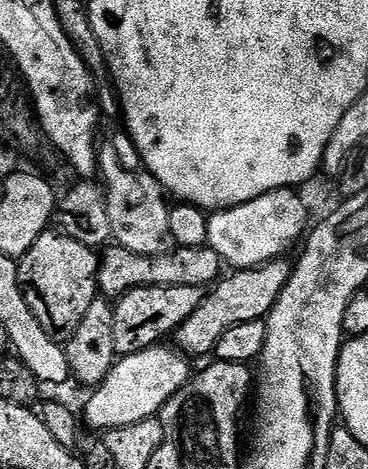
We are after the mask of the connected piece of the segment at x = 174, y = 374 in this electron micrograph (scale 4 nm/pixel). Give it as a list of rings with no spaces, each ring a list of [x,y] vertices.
[[[158,343],[151,349],[140,349],[137,353],[126,353],[117,359],[110,373],[100,385],[92,390],[91,403],[83,414],[83,421],[93,431],[104,431],[115,427],[127,427],[148,417],[157,417],[161,408],[169,402],[189,381],[191,376],[190,358],[176,348],[164,349]]]

